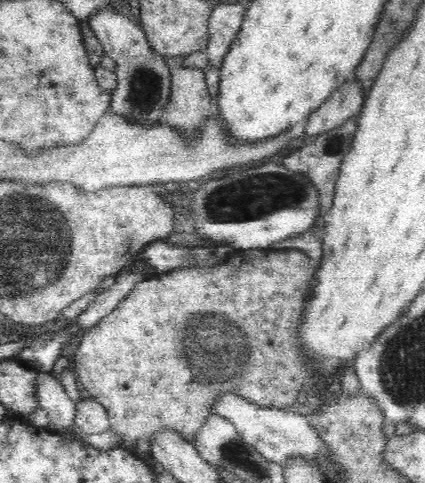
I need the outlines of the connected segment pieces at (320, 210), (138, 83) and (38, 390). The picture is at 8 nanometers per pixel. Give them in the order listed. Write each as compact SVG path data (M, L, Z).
M357 116L349 118L342 126L337 126L328 132L316 135L314 138L307 140L304 146L292 151L282 160L281 166L283 168L305 176L311 182L313 188L315 188L315 192L317 192L317 215L308 230L311 234L321 235L325 226L326 214L332 208L337 172L341 160L352 144L353 132L356 130L356 119Z
M116 3L100 7L87 21L105 54L117 64L113 72L116 76L115 86L110 90L110 110L134 121L158 123L158 117L168 104L170 90L170 66L165 56L151 51L141 28Z
M38 373L33 380L33 394L38 408L44 410L52 419L54 427L74 426L74 403L64 389L60 379L51 373Z

